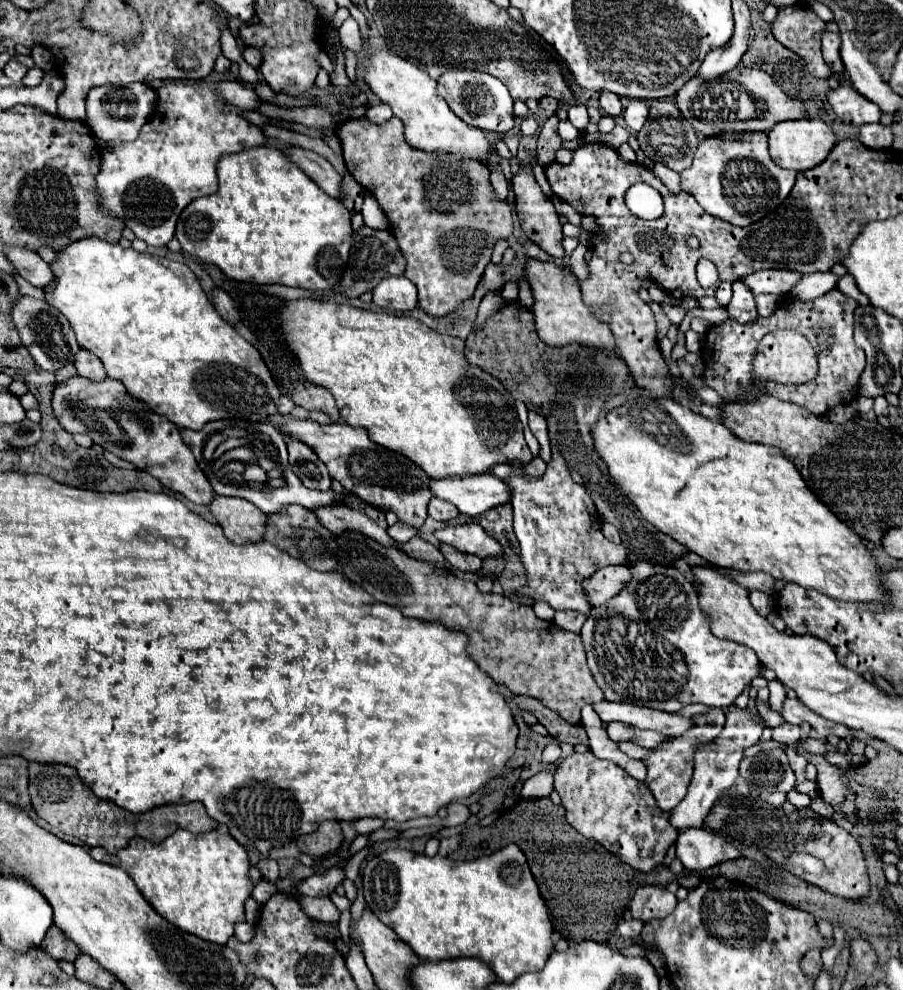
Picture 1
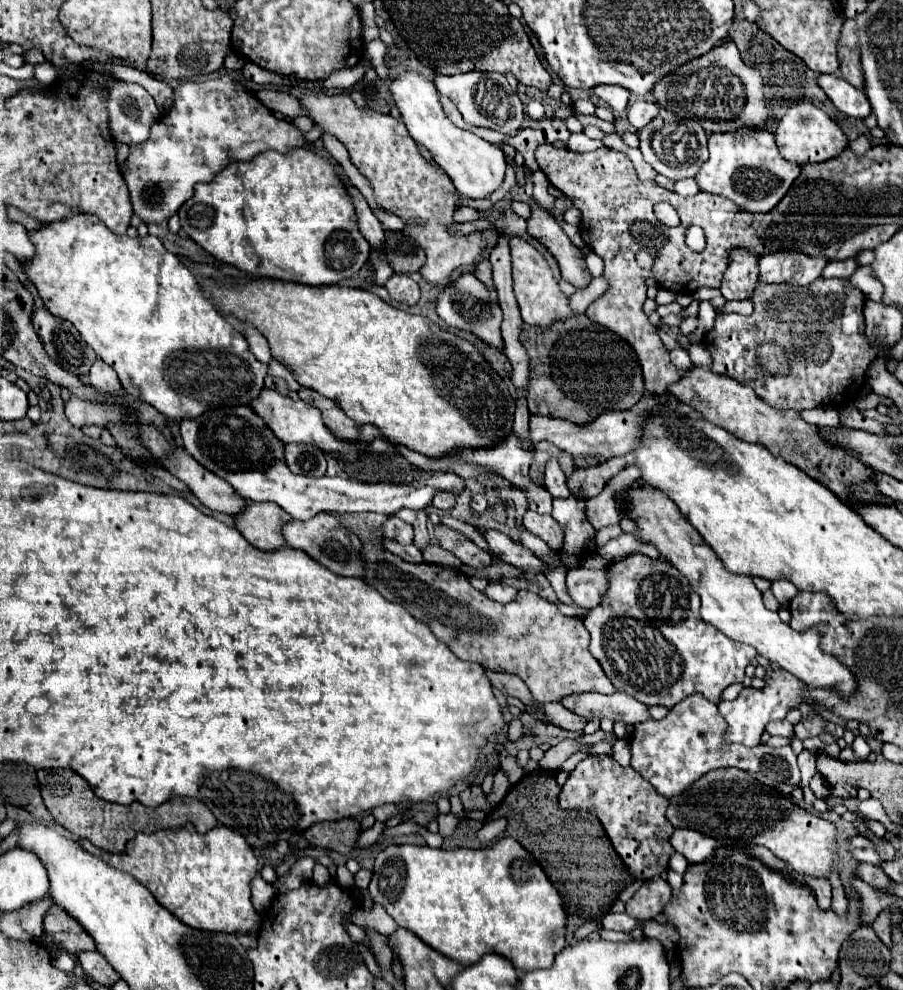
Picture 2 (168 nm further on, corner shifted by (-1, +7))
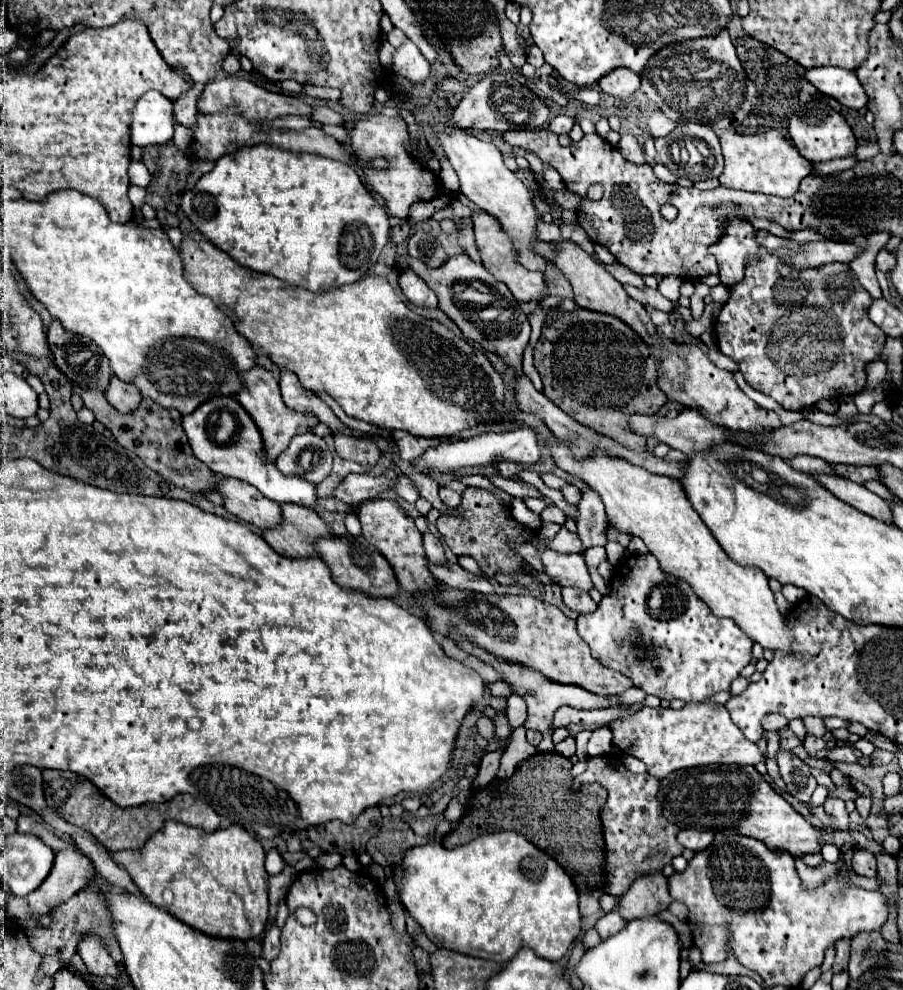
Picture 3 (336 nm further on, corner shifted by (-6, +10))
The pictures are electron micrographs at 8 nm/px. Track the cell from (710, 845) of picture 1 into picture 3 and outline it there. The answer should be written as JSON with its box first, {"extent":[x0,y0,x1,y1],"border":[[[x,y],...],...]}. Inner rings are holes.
{"extent":[677,829,713,851],"border":[[[683,829],[677,835],[677,841],[683,847],[691,849],[691,851],[703,851],[713,841],[713,833],[709,833],[709,831],[697,831],[697,829]]]}

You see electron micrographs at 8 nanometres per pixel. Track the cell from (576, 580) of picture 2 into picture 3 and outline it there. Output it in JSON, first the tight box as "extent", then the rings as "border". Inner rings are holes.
{"extent":[563,587,597,615],"border":[[[563,587],[563,603],[565,603],[571,611],[575,611],[575,613],[579,613],[579,615],[593,613],[595,607],[597,607],[597,605],[593,603],[593,599],[589,597],[589,593],[579,591],[579,589],[575,589],[575,587]]]}

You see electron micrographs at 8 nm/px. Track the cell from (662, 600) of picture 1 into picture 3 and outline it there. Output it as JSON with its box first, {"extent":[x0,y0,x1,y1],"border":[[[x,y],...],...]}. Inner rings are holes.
{"extent":[577,553,753,703],"border":[[[651,553],[643,557],[631,557],[615,573],[611,581],[611,593],[601,599],[593,613],[581,615],[577,619],[577,631],[601,665],[623,673],[647,695],[667,701],[683,699],[687,703],[697,703],[719,691],[727,691],[739,671],[751,661],[753,647],[753,641],[735,625],[735,621],[715,617],[685,581],[663,573],[659,561]]]}

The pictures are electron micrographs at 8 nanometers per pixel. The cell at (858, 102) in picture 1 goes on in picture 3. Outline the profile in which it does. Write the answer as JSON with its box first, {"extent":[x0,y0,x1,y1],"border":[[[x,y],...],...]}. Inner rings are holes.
{"extent":[805,67,867,109],"border":[[[813,67],[805,71],[805,79],[815,85],[821,93],[837,99],[849,109],[863,109],[867,105],[867,95],[859,85],[859,79],[855,77],[855,73],[843,67]]]}

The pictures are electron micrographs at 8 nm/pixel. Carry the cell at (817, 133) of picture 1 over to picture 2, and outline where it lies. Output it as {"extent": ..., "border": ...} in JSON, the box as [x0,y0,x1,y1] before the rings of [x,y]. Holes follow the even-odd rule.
{"extent":[774,102,848,166],"border":[[[812,102],[794,104],[786,112],[786,116],[778,120],[774,134],[782,156],[792,164],[800,164],[800,166],[804,166],[806,162],[824,162],[824,160],[836,158],[848,144],[848,138],[838,128],[838,124],[826,112],[816,108]]]}

